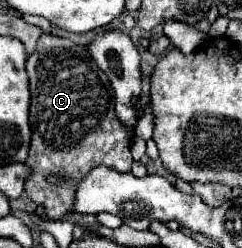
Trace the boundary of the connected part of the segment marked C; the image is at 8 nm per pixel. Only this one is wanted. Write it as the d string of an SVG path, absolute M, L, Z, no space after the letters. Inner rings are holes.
M41 34L35 52L27 58L27 74L31 82L31 148L27 158L27 168L31 174L25 182L25 194L45 206L47 218L57 220L65 218L67 214L73 214L73 200L75 190L81 178L85 178L93 168L107 166L115 168L119 172L131 172L131 144L133 144L133 132L119 122L115 114L115 102L113 102L113 90L107 74L97 68L93 58L87 54L85 46L73 44L67 38L59 38L55 34ZM47 176L57 176L59 180L51 184Z

